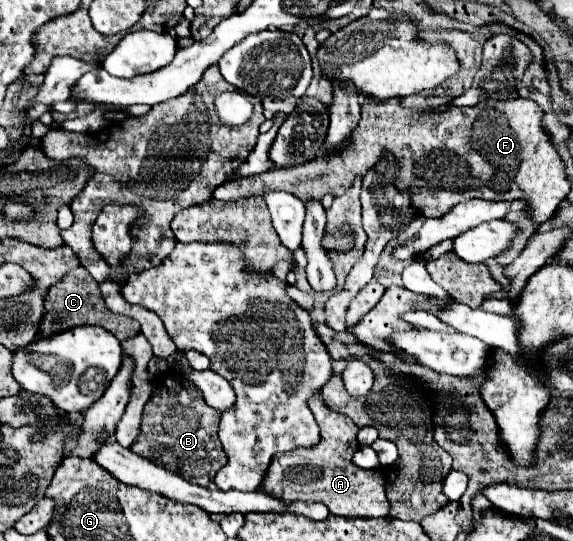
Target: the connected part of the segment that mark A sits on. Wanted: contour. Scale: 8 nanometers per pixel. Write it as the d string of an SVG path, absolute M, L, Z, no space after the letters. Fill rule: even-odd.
M316 393L310 405L322 433L322 441L310 449L294 449L292 453L276 455L268 469L268 485L264 491L282 501L320 501L328 505L330 513L342 517L386 517L386 475L384 471L366 471L352 463L352 455L360 447L356 433L358 427L350 417L326 409L322 395Z

